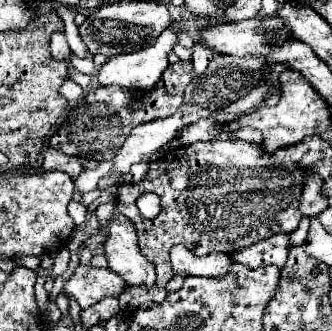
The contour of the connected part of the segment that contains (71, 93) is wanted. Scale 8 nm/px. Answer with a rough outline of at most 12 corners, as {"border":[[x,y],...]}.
{"border":[[67,82],[59,88],[65,100],[77,100],[83,88],[75,82]]}

